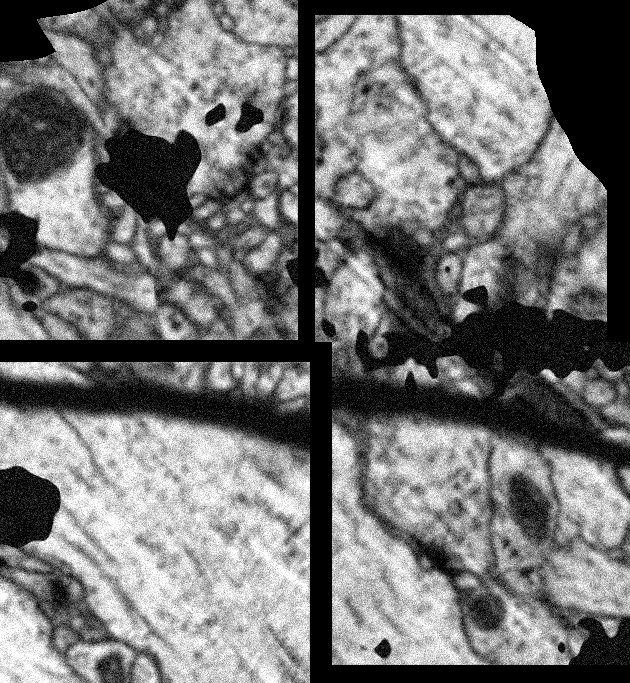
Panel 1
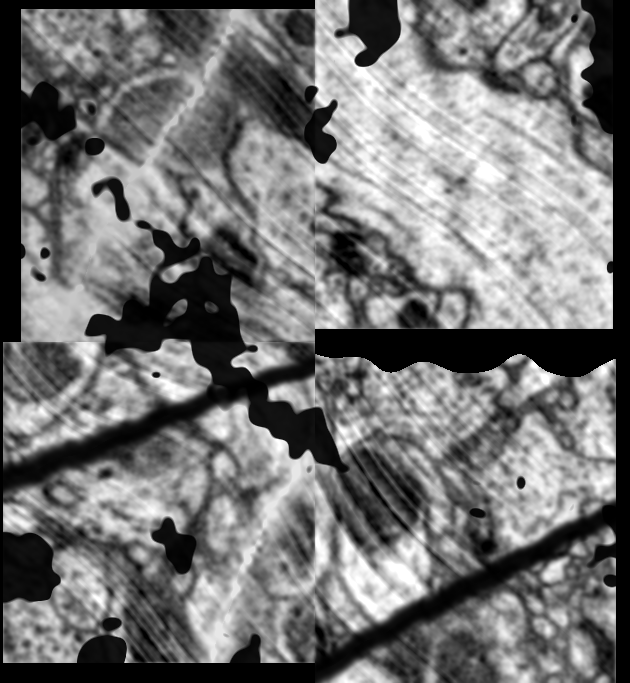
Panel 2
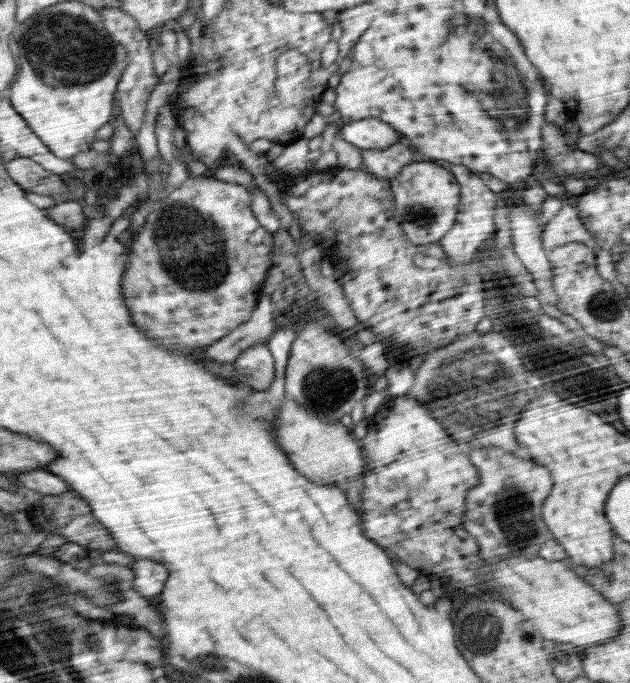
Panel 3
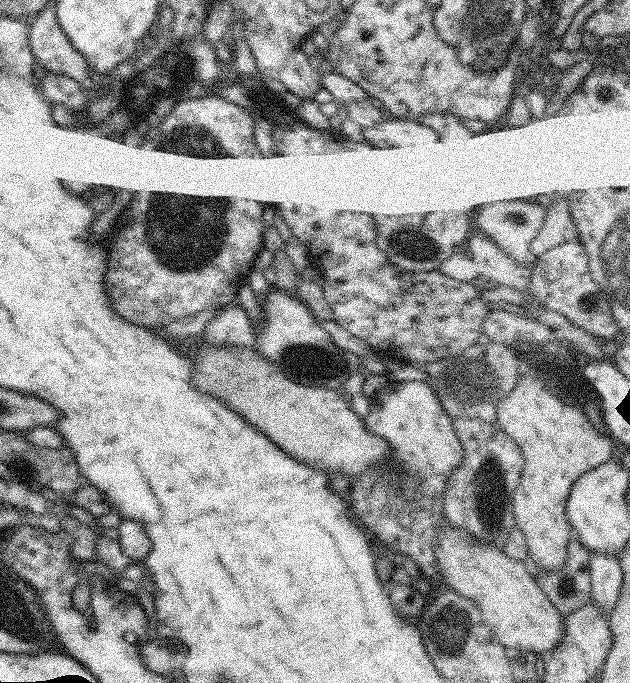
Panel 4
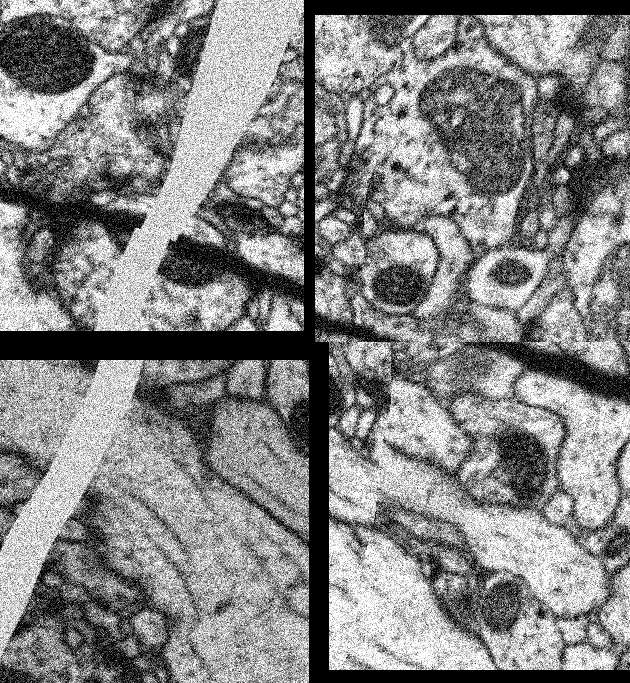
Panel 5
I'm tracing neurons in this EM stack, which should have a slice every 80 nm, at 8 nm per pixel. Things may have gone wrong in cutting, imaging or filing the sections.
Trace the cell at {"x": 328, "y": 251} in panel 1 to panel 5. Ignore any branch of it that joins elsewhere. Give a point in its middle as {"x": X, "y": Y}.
{"x": 353, "y": 250}

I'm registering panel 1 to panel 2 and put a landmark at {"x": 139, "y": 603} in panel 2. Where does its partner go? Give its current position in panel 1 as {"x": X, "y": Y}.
{"x": 411, "y": 294}

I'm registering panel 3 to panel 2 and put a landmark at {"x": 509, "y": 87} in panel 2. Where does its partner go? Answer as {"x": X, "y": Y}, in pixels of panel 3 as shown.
{"x": 235, "y": 372}

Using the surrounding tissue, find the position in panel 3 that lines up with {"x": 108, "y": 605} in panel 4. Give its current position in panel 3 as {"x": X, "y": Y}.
{"x": 121, "y": 638}

